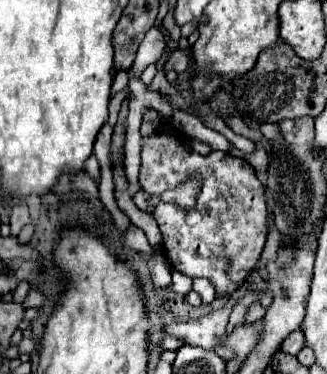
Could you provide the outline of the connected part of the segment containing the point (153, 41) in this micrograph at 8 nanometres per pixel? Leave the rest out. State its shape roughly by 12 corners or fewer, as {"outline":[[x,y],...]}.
{"outline":[[150,28],[142,40],[134,74],[162,58],[166,50],[164,34]]}

